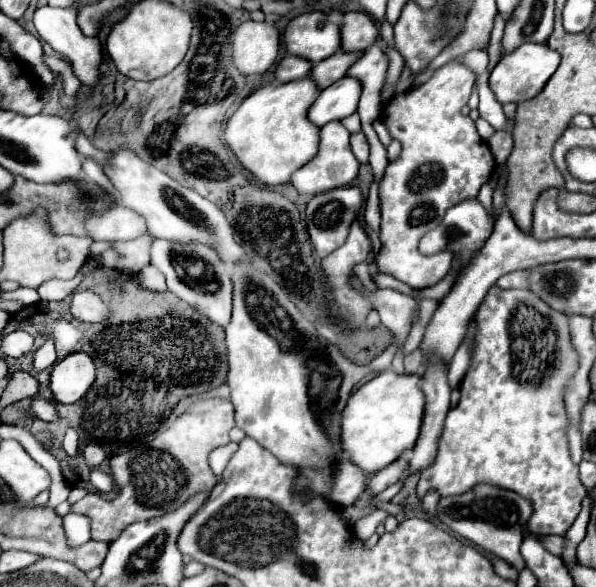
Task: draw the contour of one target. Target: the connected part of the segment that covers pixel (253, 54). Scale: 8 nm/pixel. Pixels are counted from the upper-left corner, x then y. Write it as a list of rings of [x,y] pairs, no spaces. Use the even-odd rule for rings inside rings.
[[[244,21],[232,41],[232,59],[242,75],[266,73],[280,53],[280,31],[274,23]]]

